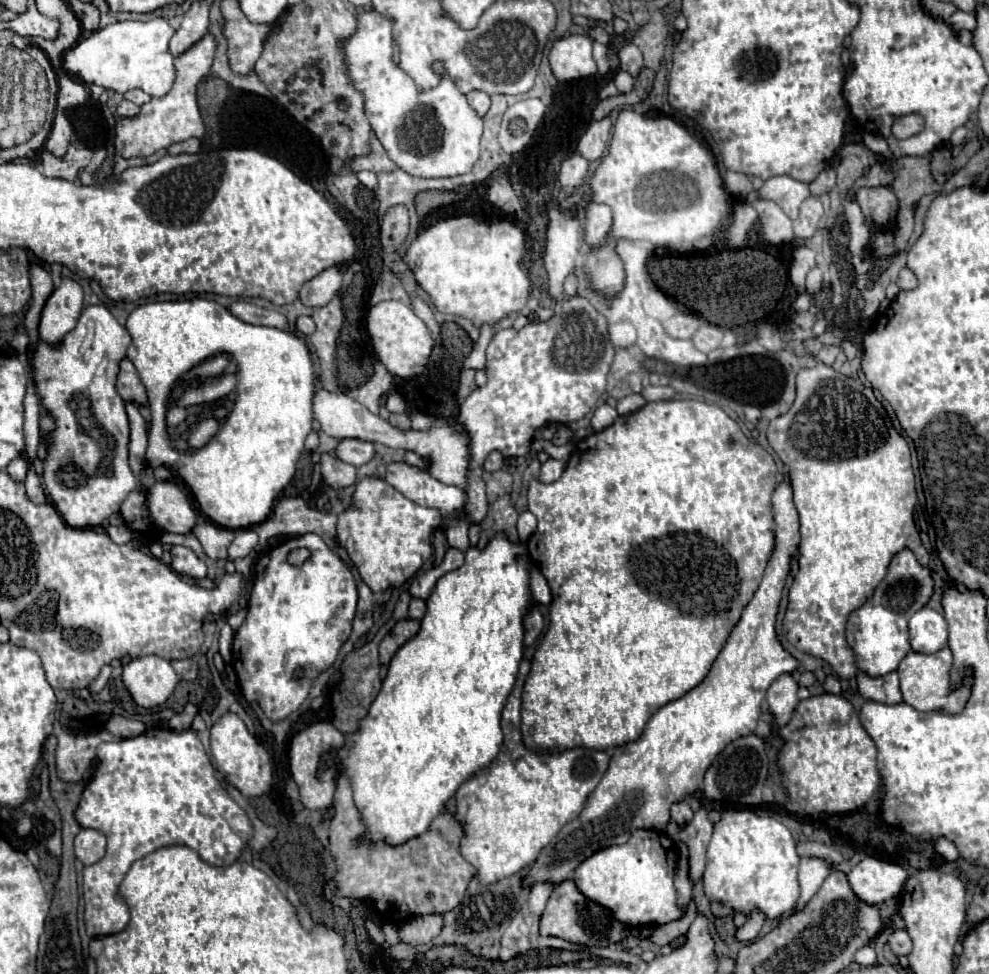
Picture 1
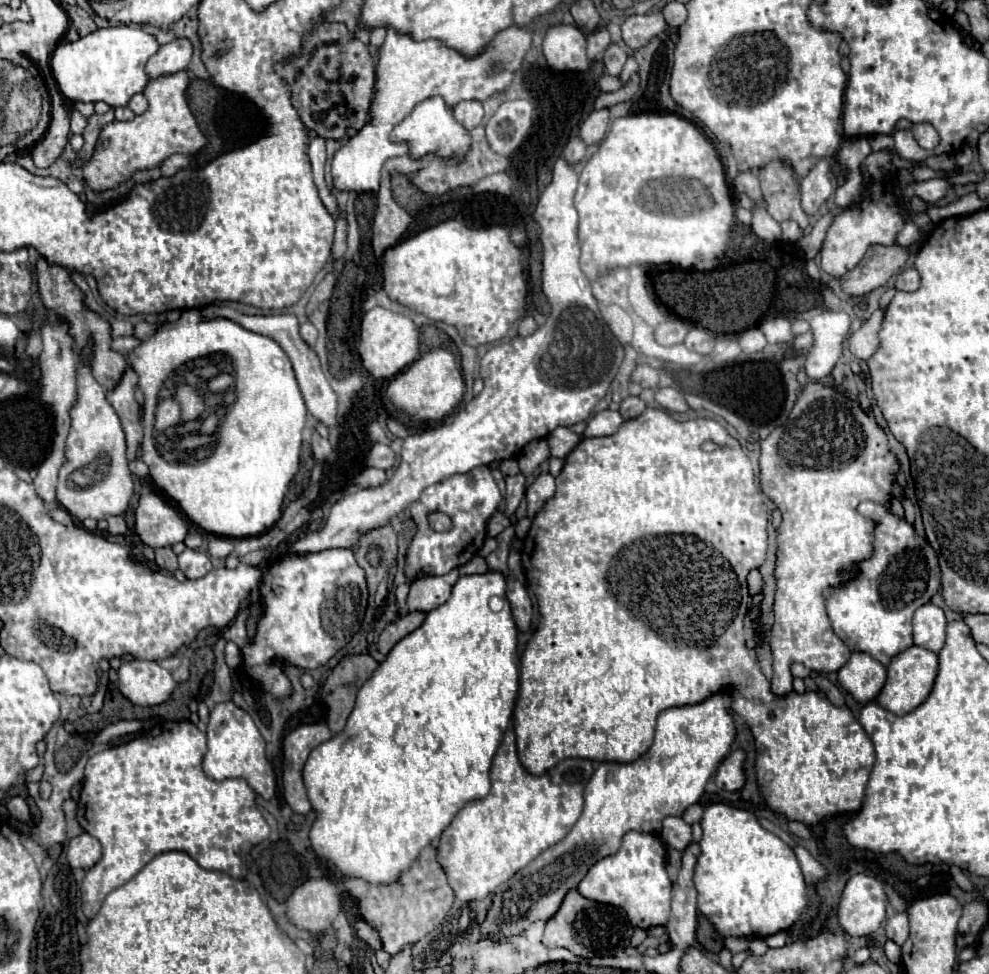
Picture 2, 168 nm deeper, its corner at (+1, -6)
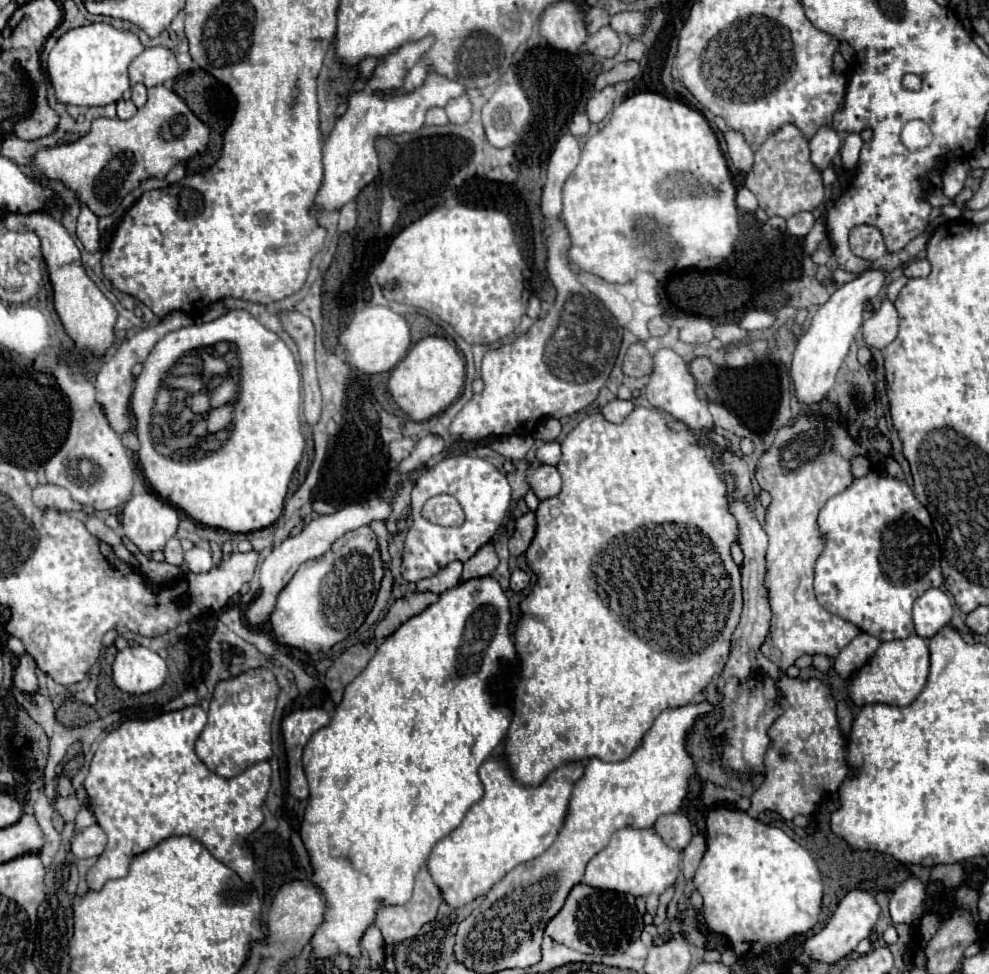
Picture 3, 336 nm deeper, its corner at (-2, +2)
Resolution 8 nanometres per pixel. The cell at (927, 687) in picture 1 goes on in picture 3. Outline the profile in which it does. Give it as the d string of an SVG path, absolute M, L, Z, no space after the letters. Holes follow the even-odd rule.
M911 634L903 640L891 640L883 642L873 658L861 666L861 670L855 670L847 684L847 694L855 706L865 704L889 704L889 706L909 706L923 690L929 674L929 648L927 642Z

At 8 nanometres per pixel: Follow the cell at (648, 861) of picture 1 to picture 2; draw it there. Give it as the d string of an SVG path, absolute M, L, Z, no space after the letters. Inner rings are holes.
M628 832L618 854L598 860L578 884L578 892L594 902L606 902L626 910L630 924L648 930L650 926L664 926L670 918L670 890L672 882L666 872L666 846L660 836Z

